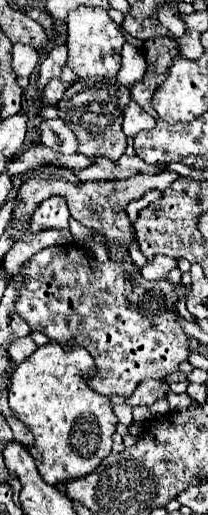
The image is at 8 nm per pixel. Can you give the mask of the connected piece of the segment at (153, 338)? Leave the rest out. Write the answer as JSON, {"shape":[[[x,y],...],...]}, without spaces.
{"shape":[[[78,242],[44,248],[22,266],[22,274],[28,282],[20,290],[16,312],[32,330],[46,334],[50,340],[58,340],[62,344],[66,344],[66,340],[76,340],[76,344],[86,348],[98,368],[92,388],[104,396],[120,394],[128,398],[144,378],[164,380],[192,354],[190,336],[180,326],[180,320],[184,318],[176,312],[178,300],[182,296],[190,296],[190,286],[172,284],[170,280],[144,280],[134,262],[114,258],[98,262]]]}

